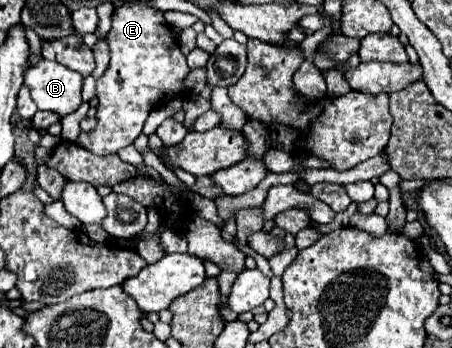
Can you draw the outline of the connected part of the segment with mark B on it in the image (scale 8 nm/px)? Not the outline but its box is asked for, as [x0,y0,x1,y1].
[24,60,82,118]

